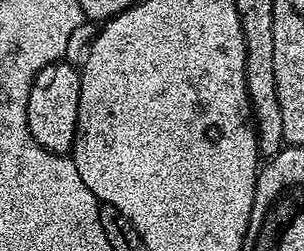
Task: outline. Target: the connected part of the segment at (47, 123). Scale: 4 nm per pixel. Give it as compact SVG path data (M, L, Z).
M65 60L52 61L37 72L28 92L27 120L32 137L49 152L66 155L77 136L79 94L81 93L80 71Z

